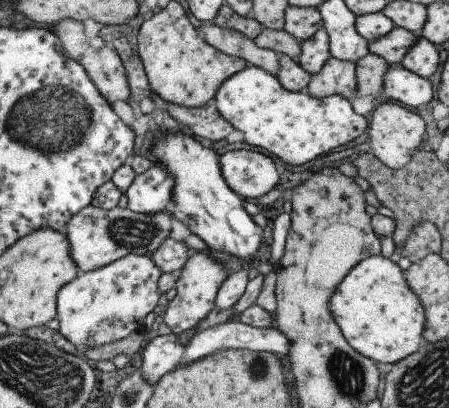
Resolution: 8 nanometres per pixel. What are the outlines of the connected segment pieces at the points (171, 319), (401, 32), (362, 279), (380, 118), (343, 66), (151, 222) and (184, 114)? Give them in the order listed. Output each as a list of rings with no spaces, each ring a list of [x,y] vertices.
[[[192,251],[185,265],[180,268],[180,273],[180,278],[175,280],[176,296],[169,302],[164,314],[164,322],[171,328],[174,335],[196,328],[197,324],[215,307],[218,289],[228,276],[228,270],[224,264],[215,260],[206,251]]]
[[[394,27],[388,34],[368,42],[369,52],[384,58],[390,66],[400,66],[406,53],[421,38],[402,27]]]
[[[381,254],[369,256],[352,268],[332,293],[328,300],[328,308],[348,344],[356,352],[372,359],[376,364],[397,363],[416,352],[425,342],[423,339],[425,312],[419,296],[416,296],[408,286],[398,263],[394,263]]]
[[[395,101],[384,102],[373,108],[367,124],[370,153],[374,154],[391,169],[401,169],[414,156],[414,153],[425,146],[426,125],[418,111],[396,104]]]
[[[330,56],[320,69],[320,72],[311,75],[306,92],[312,98],[317,99],[332,95],[342,95],[352,101],[356,98],[356,89],[355,63]]]
[[[91,204],[77,212],[65,228],[69,240],[71,257],[76,261],[79,272],[85,273],[94,269],[106,266],[115,260],[126,255],[151,255],[170,236],[171,209],[161,213],[139,213],[130,210],[128,207],[114,207],[104,210],[93,207]]]
[[[215,98],[201,107],[188,108],[176,103],[169,103],[167,107],[180,125],[201,141],[224,140],[234,129],[218,112]]]

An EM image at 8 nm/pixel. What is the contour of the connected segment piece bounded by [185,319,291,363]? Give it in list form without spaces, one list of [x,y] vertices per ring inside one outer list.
[[[236,319],[194,334],[185,354],[190,363],[224,349],[248,349],[289,356],[290,346],[289,338],[280,329],[253,327]]]

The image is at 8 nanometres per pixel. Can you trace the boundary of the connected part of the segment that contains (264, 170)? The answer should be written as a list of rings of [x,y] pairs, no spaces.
[[[232,150],[220,156],[222,174],[229,187],[247,202],[255,202],[280,182],[278,166],[256,150]]]

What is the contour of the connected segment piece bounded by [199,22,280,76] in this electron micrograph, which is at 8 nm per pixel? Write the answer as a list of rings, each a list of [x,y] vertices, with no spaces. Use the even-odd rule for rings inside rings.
[[[213,22],[202,23],[199,31],[204,40],[216,50],[241,58],[248,65],[263,68],[266,72],[277,76],[280,66],[277,52],[254,44],[251,38],[237,30],[222,28]]]

